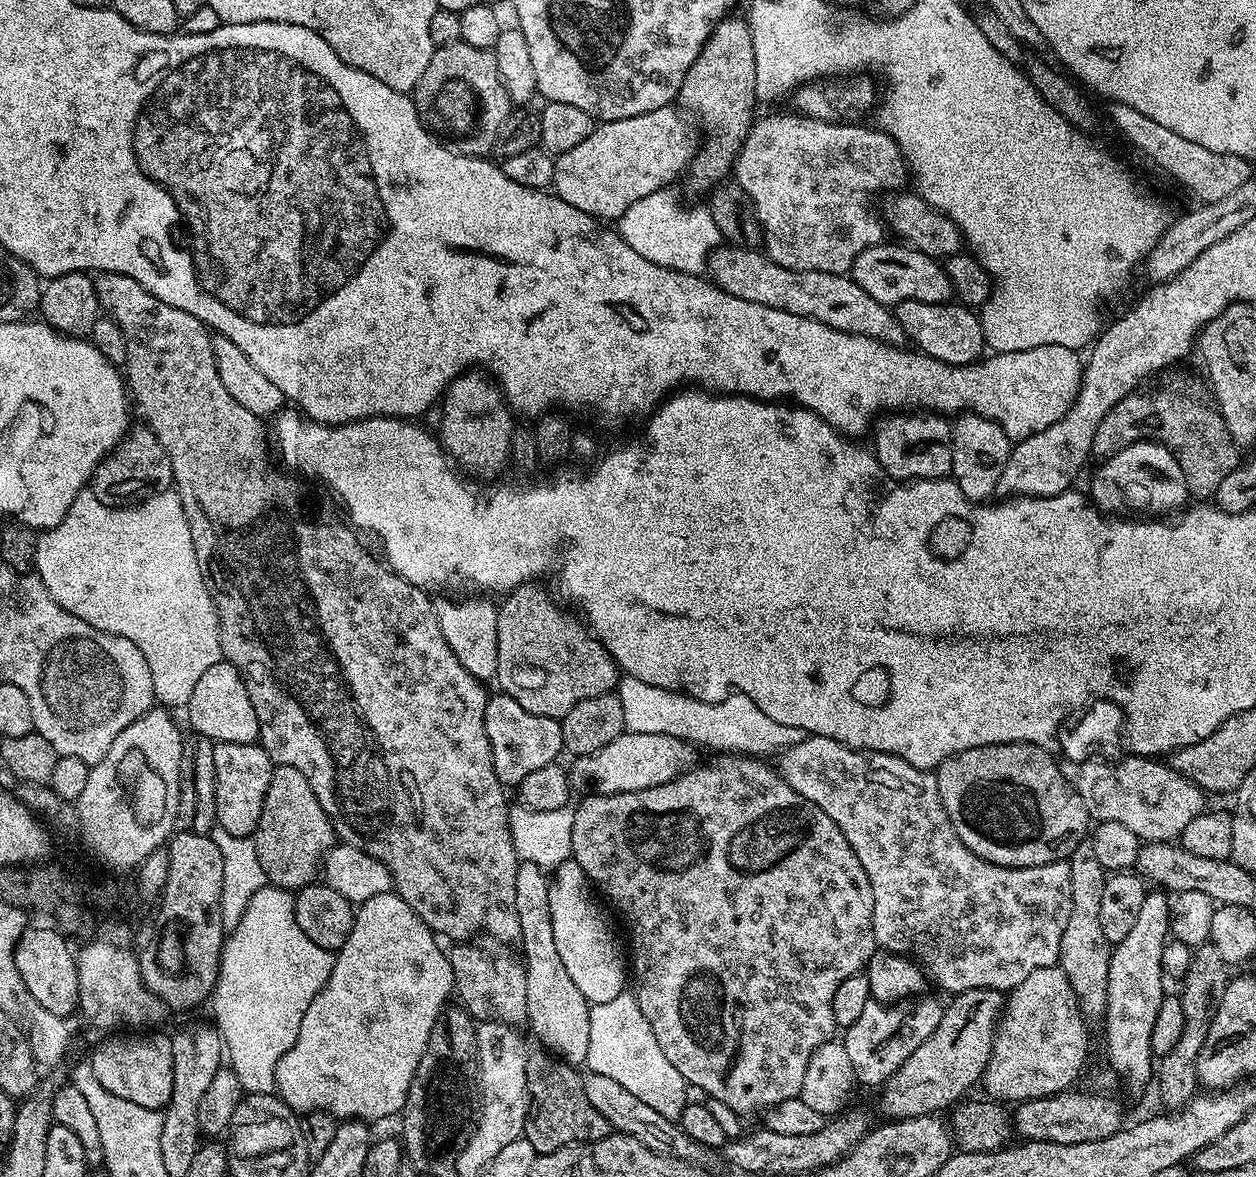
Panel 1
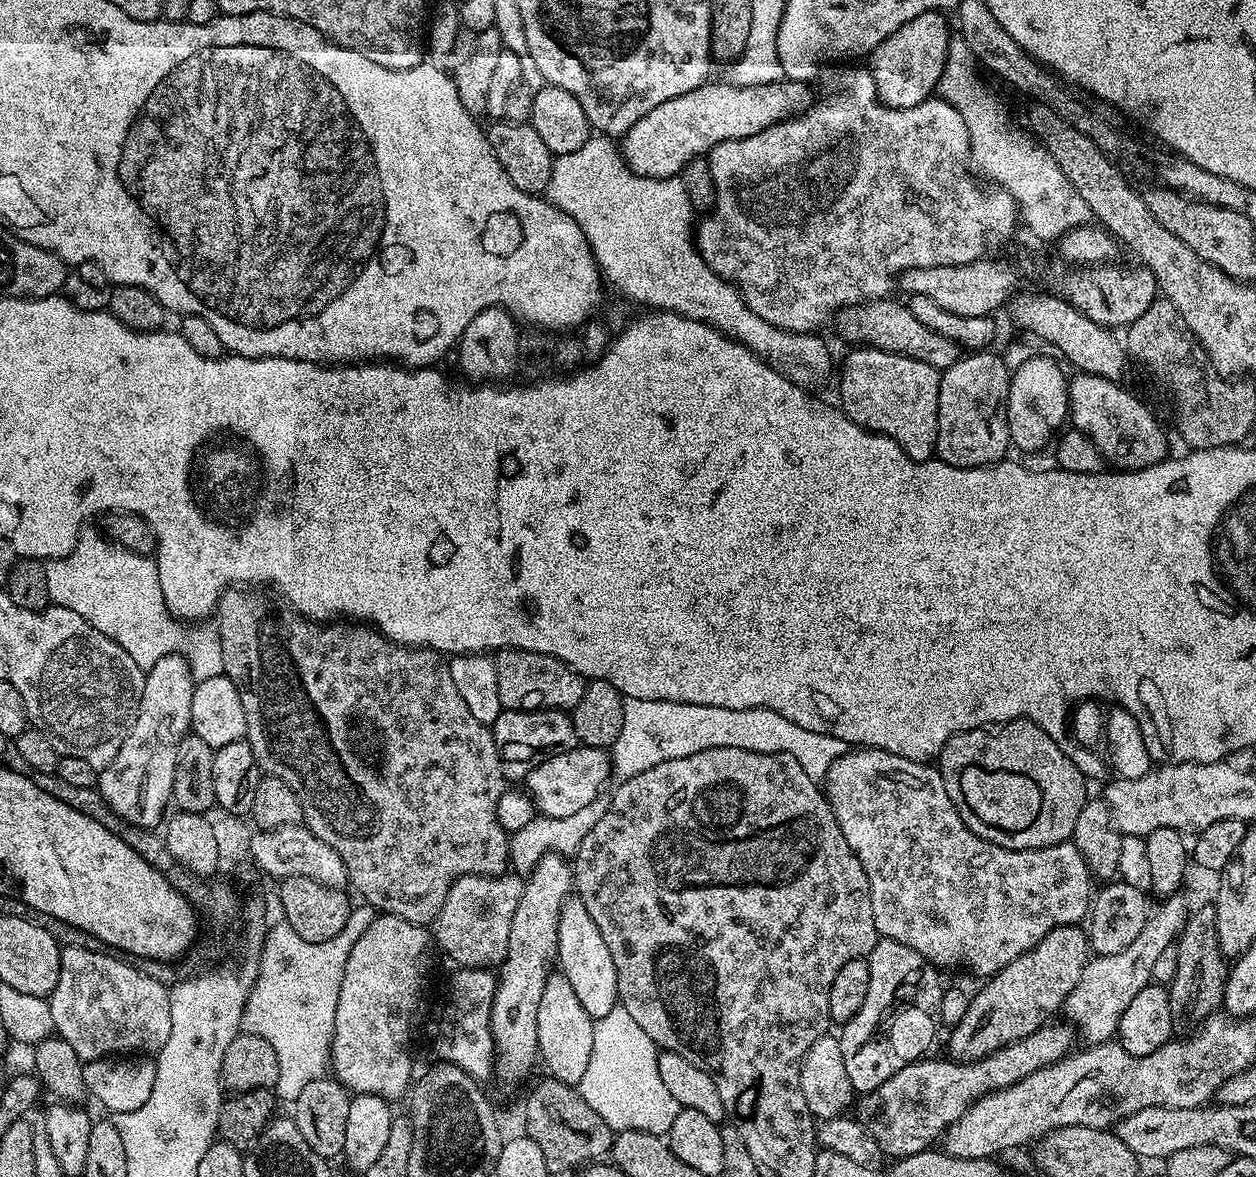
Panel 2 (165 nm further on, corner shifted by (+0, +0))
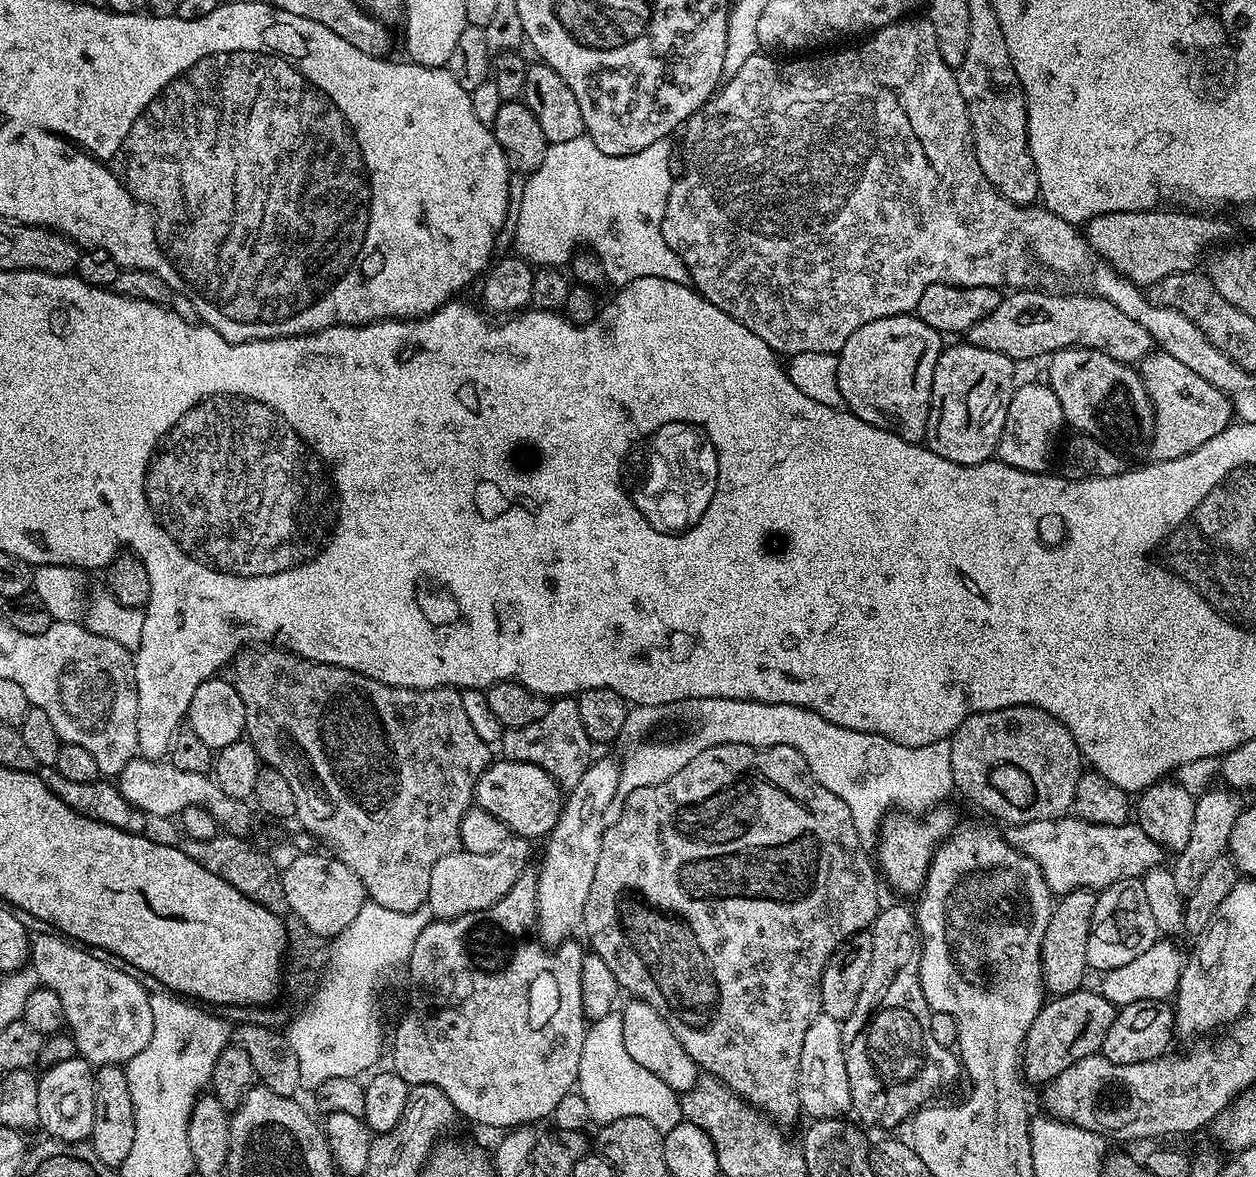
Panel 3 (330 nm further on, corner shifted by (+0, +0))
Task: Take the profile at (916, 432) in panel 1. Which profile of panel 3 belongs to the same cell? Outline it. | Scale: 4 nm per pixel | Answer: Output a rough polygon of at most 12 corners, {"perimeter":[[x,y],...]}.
{"perimeter":[[914,314],[858,326],[843,407],[911,444],[928,434],[941,333]]}

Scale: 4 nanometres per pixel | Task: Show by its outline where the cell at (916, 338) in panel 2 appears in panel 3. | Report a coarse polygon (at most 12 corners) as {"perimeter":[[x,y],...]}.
{"perimeter":[[1012,290],[967,343],[1014,362],[1064,348],[1138,364],[1152,338],[1112,302]]}

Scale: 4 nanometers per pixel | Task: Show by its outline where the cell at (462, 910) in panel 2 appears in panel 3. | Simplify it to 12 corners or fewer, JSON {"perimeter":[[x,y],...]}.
{"perimeter":[[533,841],[457,850],[430,870],[435,919],[492,908],[529,871]]}

